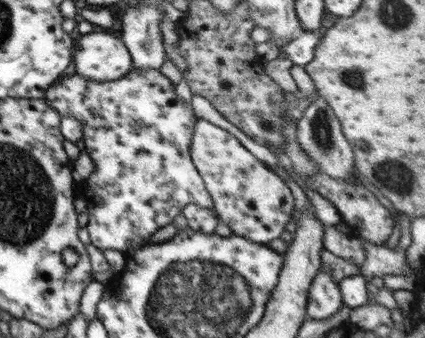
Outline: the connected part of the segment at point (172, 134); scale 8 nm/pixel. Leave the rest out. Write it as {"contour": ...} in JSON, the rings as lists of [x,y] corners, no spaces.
{"contour":[[[70,69],[67,76],[59,78],[55,83],[50,84],[44,93],[44,100],[53,108],[60,117],[74,117],[74,119],[82,123],[83,140],[85,142],[85,152],[94,163],[94,170],[90,176],[84,181],[79,190],[86,195],[86,206],[88,210],[89,221],[85,226],[89,232],[90,240],[96,248],[102,252],[105,250],[117,250],[129,254],[132,251],[138,250],[140,247],[146,246],[150,237],[160,230],[164,230],[165,226],[174,222],[174,217],[183,212],[183,208],[188,204],[197,204],[202,208],[209,208],[216,213],[214,201],[210,193],[205,187],[205,182],[200,176],[198,169],[194,166],[191,157],[191,144],[194,134],[194,127],[197,122],[196,114],[192,109],[192,105],[180,99],[174,91],[175,86],[170,79],[162,75],[158,69],[134,69],[127,72],[119,80],[97,81],[90,80],[82,76],[74,69]]]}

